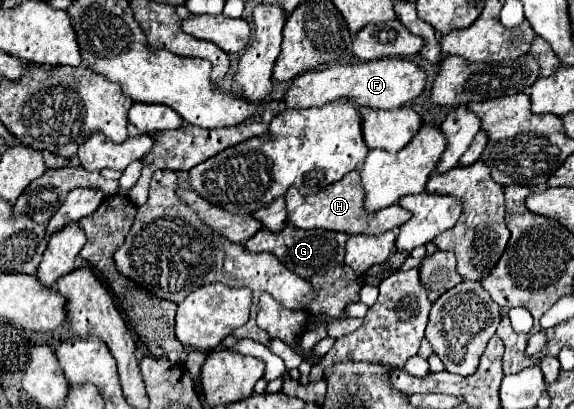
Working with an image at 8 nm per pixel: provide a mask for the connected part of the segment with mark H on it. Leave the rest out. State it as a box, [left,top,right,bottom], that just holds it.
[284,171,408,235]

